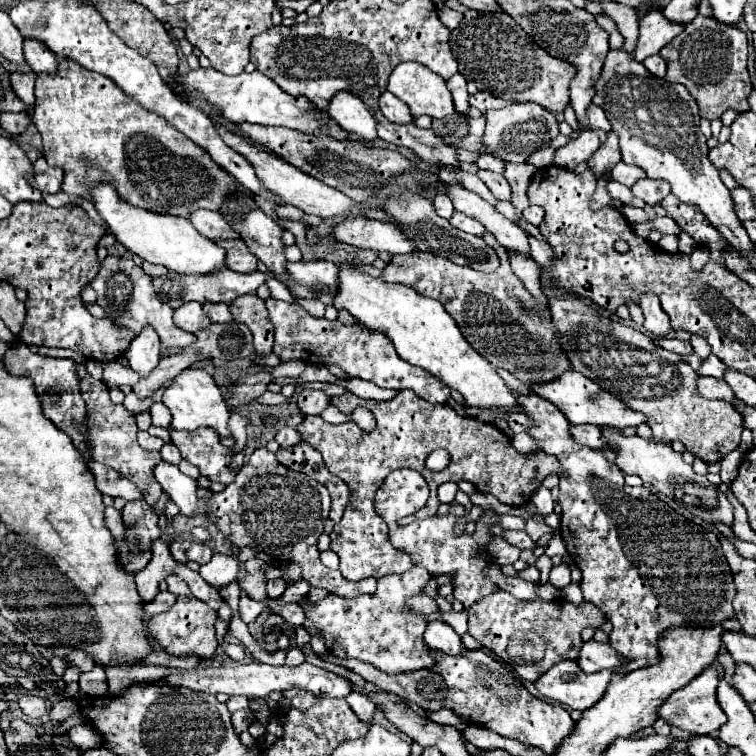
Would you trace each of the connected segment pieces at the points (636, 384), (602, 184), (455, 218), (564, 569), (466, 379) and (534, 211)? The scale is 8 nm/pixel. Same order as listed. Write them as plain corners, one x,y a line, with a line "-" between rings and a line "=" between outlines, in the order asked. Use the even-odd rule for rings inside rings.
554,295
548,307
556,337
572,369
596,381
630,409
646,415
654,441
680,441
704,463
722,461
724,455
738,447
744,429
742,415
728,401
702,397
696,391
700,375
680,355
658,347
634,327
598,315
576,295
=
608,175
602,177
602,179
598,179
598,187
596,187
596,193
594,193
594,203
592,203
594,209
604,207
604,205
612,205
612,207
616,207
616,209
622,209
622,203
616,201
616,199
610,199
608,193
606,193
606,183
608,183
608,179
610,179
=
458,211
450,217
450,223
452,223
456,229
466,231
466,233
472,233
472,235
482,235
482,233
486,231
486,229
484,229
484,225
480,225
478,221
472,221
468,215
458,213
=
562,563
562,565
552,567
552,571
550,571
550,583
556,589
564,589
570,583
570,569
568,569
568,565
=
342,263
340,267
340,293
334,301
336,309
348,309
354,319
358,319
368,329
384,331
404,361
430,371
448,387
460,391
464,395
464,407
504,407
508,411
518,407
516,395
496,373
496,367
472,349
440,301
418,295
410,287
384,283
380,279
362,275
348,263
=
530,205
530,207
526,207
522,211
522,217
524,217
524,221
528,221
528,223
532,223
532,225
538,227
542,223
542,219
544,219
544,211
542,211
542,207

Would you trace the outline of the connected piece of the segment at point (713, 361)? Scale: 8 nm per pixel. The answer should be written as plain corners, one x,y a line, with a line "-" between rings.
710,353
704,361
702,361
702,367
698,369
698,373
700,375
712,375
712,377
716,377
716,379
722,379
722,375
724,375
724,363
714,355
714,353

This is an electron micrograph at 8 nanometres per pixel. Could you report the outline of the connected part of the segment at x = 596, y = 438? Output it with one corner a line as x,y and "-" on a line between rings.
572,425
572,437
576,437
578,443
592,447
592,449
604,449
606,439
602,435
602,429
598,425

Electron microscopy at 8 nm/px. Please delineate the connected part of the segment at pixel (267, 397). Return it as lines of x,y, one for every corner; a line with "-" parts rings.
266,391
257,400
263,405
274,406
285,403
287,398
281,393
272,393
270,391

